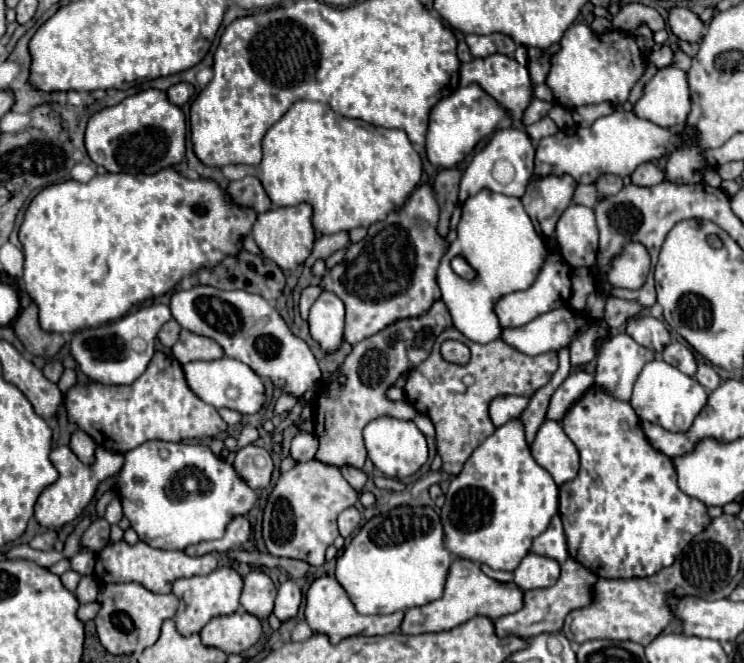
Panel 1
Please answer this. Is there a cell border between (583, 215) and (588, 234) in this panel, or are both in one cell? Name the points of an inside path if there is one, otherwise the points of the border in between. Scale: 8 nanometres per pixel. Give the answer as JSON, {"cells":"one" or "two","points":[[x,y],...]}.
{"cells":"one","points":[[583,225]]}

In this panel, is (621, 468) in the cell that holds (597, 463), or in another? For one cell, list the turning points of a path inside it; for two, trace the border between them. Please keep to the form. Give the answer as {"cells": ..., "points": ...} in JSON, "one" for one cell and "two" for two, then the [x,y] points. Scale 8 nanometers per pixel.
{"cells":"one","points":[[609,466]]}

